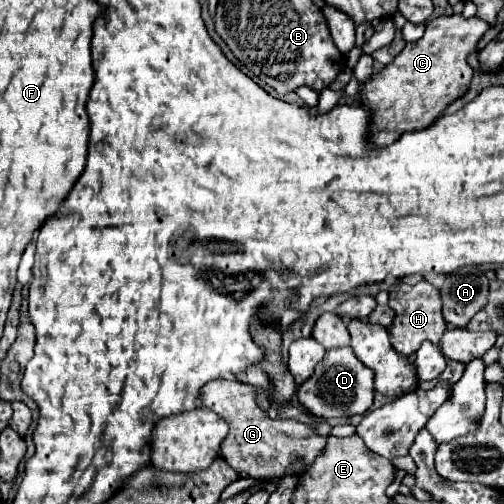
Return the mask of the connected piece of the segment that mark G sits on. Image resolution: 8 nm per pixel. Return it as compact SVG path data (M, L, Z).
M238 380L208 382L202 388L200 402L228 422L230 430L220 452L240 476L284 478L286 474L294 474L294 460L302 460L304 468L300 472L306 472L314 458L326 448L326 436L316 434L310 426L296 420L270 420L256 404L256 390L250 384L242 384Z

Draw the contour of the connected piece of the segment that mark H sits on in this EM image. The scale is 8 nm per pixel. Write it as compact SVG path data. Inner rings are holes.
M422 280L422 282L414 284L414 286L400 284L398 290L396 290L396 296L394 296L394 292L390 294L388 306L394 310L396 316L394 316L394 322L386 330L390 332L390 344L398 354L408 358L426 340L432 342L432 344L438 344L440 336L446 330L446 322L442 318L442 302L440 302L440 292L438 292L436 286L432 286L426 280Z

